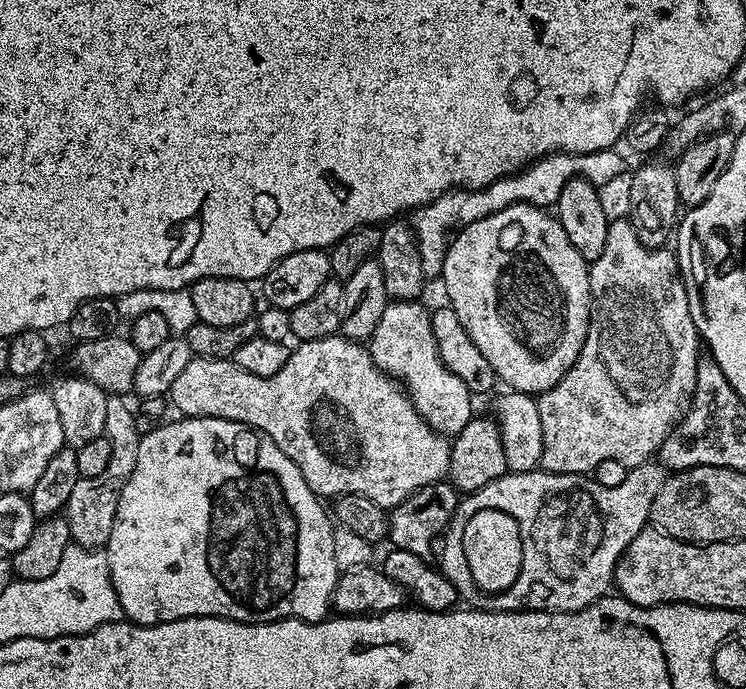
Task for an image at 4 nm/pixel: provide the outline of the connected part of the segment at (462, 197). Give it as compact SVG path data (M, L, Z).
M611 147L590 154L552 152L541 160L535 160L527 168L498 178L485 188L444 192L428 204L413 208L410 223L418 242L418 254L422 254L422 270L425 277L439 277L443 273L446 250L453 235L461 228L470 226L470 222L478 218L498 214L498 210L506 210L506 206L515 204L533 204L536 208L551 209L558 202L558 194L562 194L562 186L574 179L590 182L601 190L607 189L607 184L614 183L624 172L624 156L616 151L615 147Z

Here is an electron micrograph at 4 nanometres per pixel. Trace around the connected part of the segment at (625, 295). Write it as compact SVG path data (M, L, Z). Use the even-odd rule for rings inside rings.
M613 219L608 225L606 234L606 247L602 255L591 261L588 269L590 278L590 294L592 295L592 313L590 314L590 326L586 334L586 342L570 370L562 377L553 388L539 393L536 405L538 414L542 414L542 434L544 435L544 449L540 459L540 468L545 472L557 472L558 474L590 474L598 466L598 462L613 460L622 462L627 468L637 468L639 464L649 463L659 453L662 442L673 428L676 427L681 416L686 411L692 388L696 384L696 371L702 359L702 341L700 334L694 326L694 318L690 318L690 302L686 294L686 286L680 277L680 264L676 261L675 251L671 247L647 248L638 238L631 219Z

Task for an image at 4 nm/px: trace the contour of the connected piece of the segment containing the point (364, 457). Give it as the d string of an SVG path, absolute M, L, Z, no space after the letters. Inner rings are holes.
M337 334L295 346L289 351L286 366L270 378L246 374L231 360L195 357L178 374L167 399L181 417L226 418L263 432L299 466L310 490L321 498L362 494L380 508L391 510L420 488L441 483L447 477L451 443L421 418L407 392L372 361L363 343Z

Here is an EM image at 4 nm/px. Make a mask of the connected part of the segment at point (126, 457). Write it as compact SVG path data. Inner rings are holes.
M120 394L109 395L106 402L106 424L104 435L112 444L110 466L98 478L80 479L70 493L66 519L70 526L72 543L80 544L84 548L100 550L107 545L110 530L114 530L114 518L118 510L120 491L128 475L134 470L136 448L140 445L140 437L135 432L135 418L137 413L124 405L125 397Z

